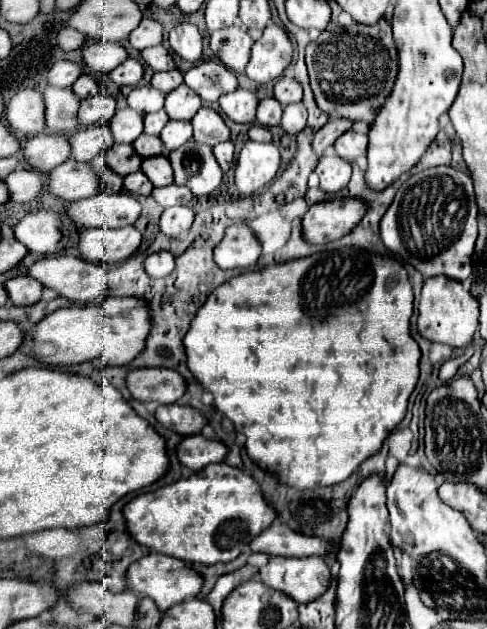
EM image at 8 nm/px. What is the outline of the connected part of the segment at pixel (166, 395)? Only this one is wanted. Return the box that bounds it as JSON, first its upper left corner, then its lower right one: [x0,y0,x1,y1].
[125,368,185,404]

